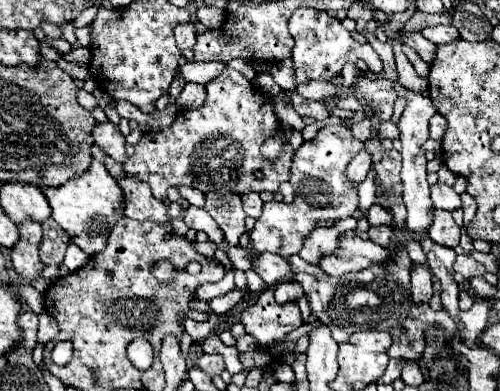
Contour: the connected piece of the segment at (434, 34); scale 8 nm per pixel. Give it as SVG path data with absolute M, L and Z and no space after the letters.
M448 24L448 26L434 26L434 28L424 28L422 30L422 36L426 38L426 40L430 40L432 44L452 44L452 42L456 42L456 40L460 40L460 34L458 34L458 30L452 26L452 24Z

